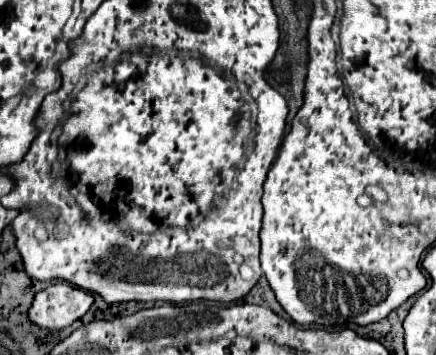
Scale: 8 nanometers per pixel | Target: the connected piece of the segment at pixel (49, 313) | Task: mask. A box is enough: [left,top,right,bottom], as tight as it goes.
[28,282,92,330]

